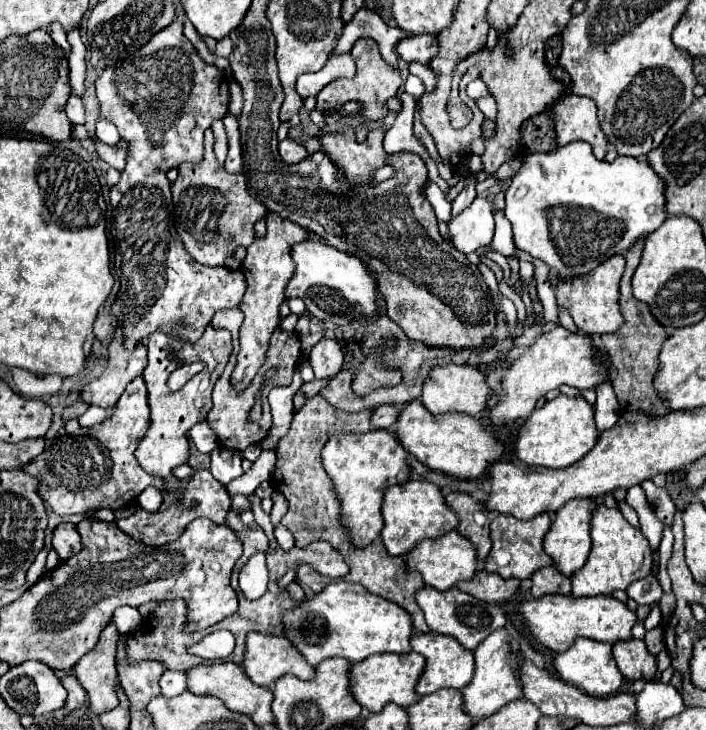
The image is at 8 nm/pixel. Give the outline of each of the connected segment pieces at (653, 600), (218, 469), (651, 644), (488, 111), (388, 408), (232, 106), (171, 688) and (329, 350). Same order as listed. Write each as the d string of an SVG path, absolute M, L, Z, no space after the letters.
M649 574L647 578L635 580L633 584L629 584L629 588L625 592L637 604L659 604L661 594L663 594L663 590L653 574Z
M223 446L215 448L211 452L211 474L213 474L213 478L217 478L225 486L231 480L235 480L237 476L241 476L243 474L241 452L233 452L233 450L227 450Z
M659 626L653 630L647 631L644 642L649 652L657 656L659 652L665 649L664 629Z
M491 96L477 98L475 104L477 104L477 108L479 108L479 110L489 118L489 120L495 120L495 116L497 116L497 108L495 108L495 100L493 100Z
M391 404L375 408L373 414L371 414L371 426L373 428L385 428L385 430L389 430L395 424L399 412L401 412L401 408L393 408Z
M231 76L227 78L227 82L229 82L229 112L239 116L241 114L241 104L243 104L241 88L239 88L239 84Z
M163 672L159 686L161 686L161 696L165 696L165 698L173 698L173 696L181 694L187 686L185 672Z
M323 338L309 354L315 378L333 378L343 366L343 350L337 340Z

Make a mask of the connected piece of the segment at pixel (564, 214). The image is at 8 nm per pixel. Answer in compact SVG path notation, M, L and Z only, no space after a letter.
M571 142L567 146L561 146L553 152L535 152L535 154L529 154L523 162L523 166L517 170L517 174L513 176L511 180L511 186L507 188L505 192L505 216L507 220L511 222L513 226L513 242L515 242L515 248L517 250L523 250L523 252L529 252L533 258L539 258L543 260L545 264L549 264L551 270L559 272L561 278L573 278L573 276L581 276L585 272L591 272L593 268L597 268L597 264L605 262L609 256L615 256L615 254L621 254L625 250L629 250L639 238L645 238L647 234L651 234L653 230L657 230L663 220L665 220L665 182L657 176L657 172L653 172L653 168L649 166L647 160L641 160L639 158L631 158L631 156L617 156L613 162L605 162L605 160L597 160L589 148L589 144L585 142Z

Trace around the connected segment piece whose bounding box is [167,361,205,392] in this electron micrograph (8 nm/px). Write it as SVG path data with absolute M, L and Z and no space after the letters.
M198 361L192 364L181 364L181 366L178 366L176 370L171 372L171 376L169 376L169 380L167 380L169 390L171 390L171 392L179 390L187 380L191 380L195 374L203 370L204 365L203 362Z

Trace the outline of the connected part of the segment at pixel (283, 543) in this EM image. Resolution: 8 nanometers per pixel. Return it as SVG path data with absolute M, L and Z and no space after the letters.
M281 522L275 526L275 538L277 538L277 542L279 542L279 546L283 550L291 550L293 548L293 534Z

